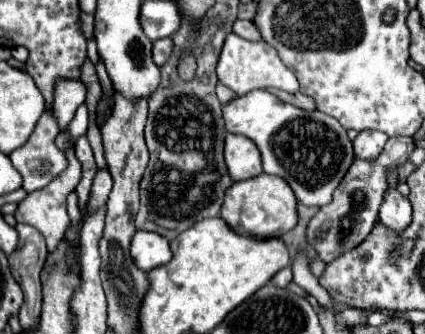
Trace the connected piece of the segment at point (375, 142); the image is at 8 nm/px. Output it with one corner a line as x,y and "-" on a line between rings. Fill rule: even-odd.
362,130
354,140
354,154
364,160
374,160
382,152
386,140
388,136
380,130

